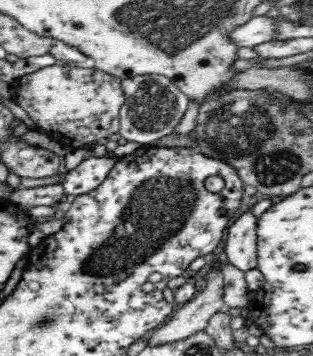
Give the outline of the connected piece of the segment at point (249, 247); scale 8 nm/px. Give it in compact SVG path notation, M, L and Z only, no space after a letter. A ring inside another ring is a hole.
M251 209L227 228L224 250L228 262L243 271L256 268L258 217Z

